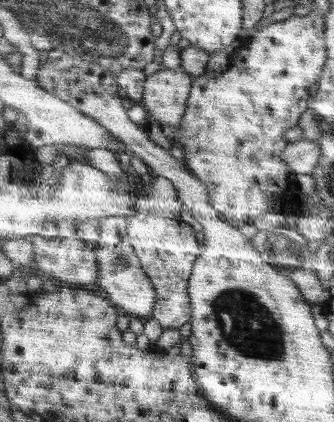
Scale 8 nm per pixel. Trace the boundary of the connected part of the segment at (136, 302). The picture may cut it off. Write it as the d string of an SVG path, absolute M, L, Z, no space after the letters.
M111 216L100 220L103 225L101 232L101 248L97 248L97 257L100 258L100 280L97 283L99 289L105 290L122 312L140 318L146 318L154 314L158 301L158 292L153 279L145 270L144 263L137 255L136 248L129 243L127 216Z

